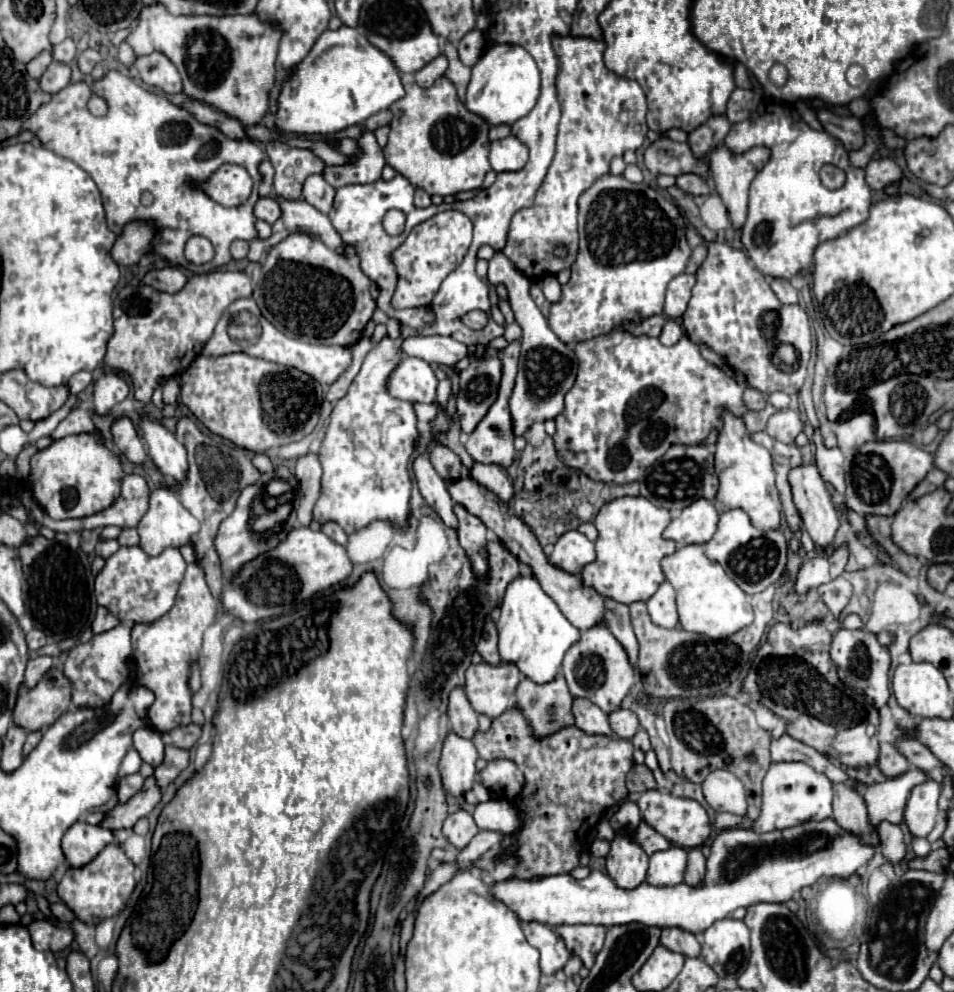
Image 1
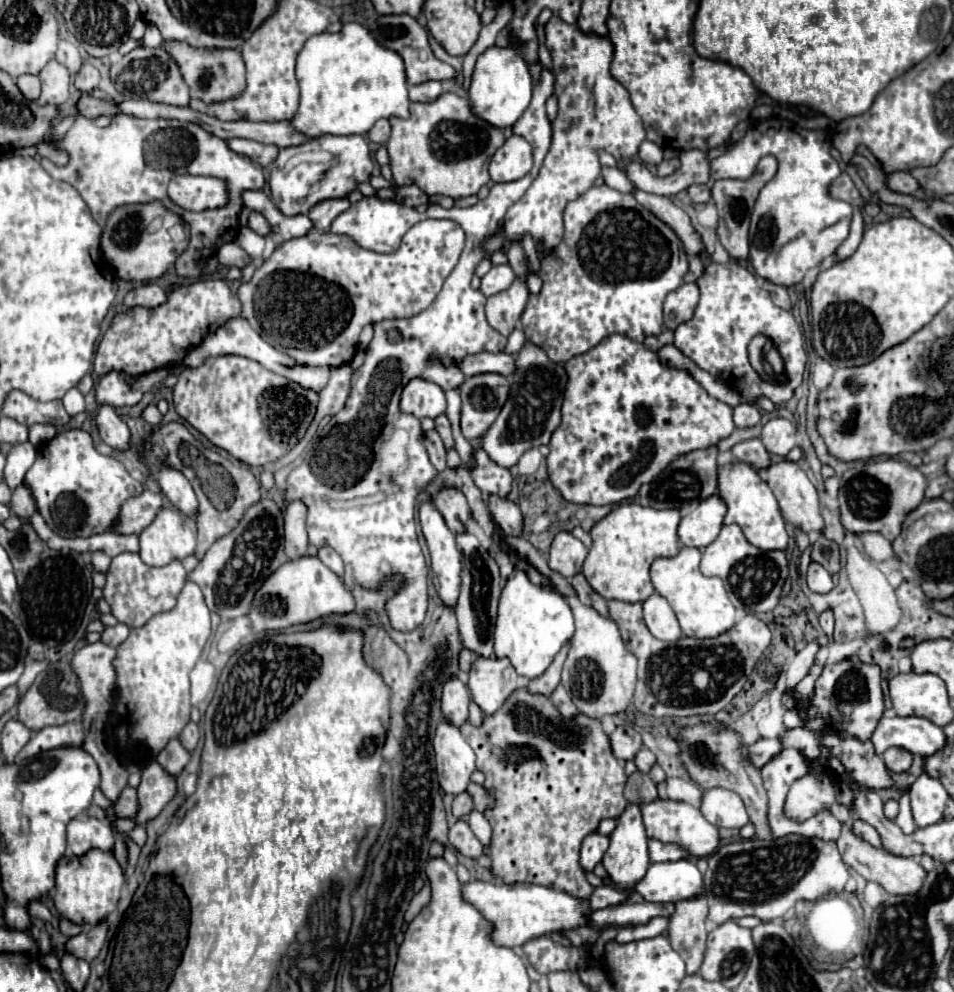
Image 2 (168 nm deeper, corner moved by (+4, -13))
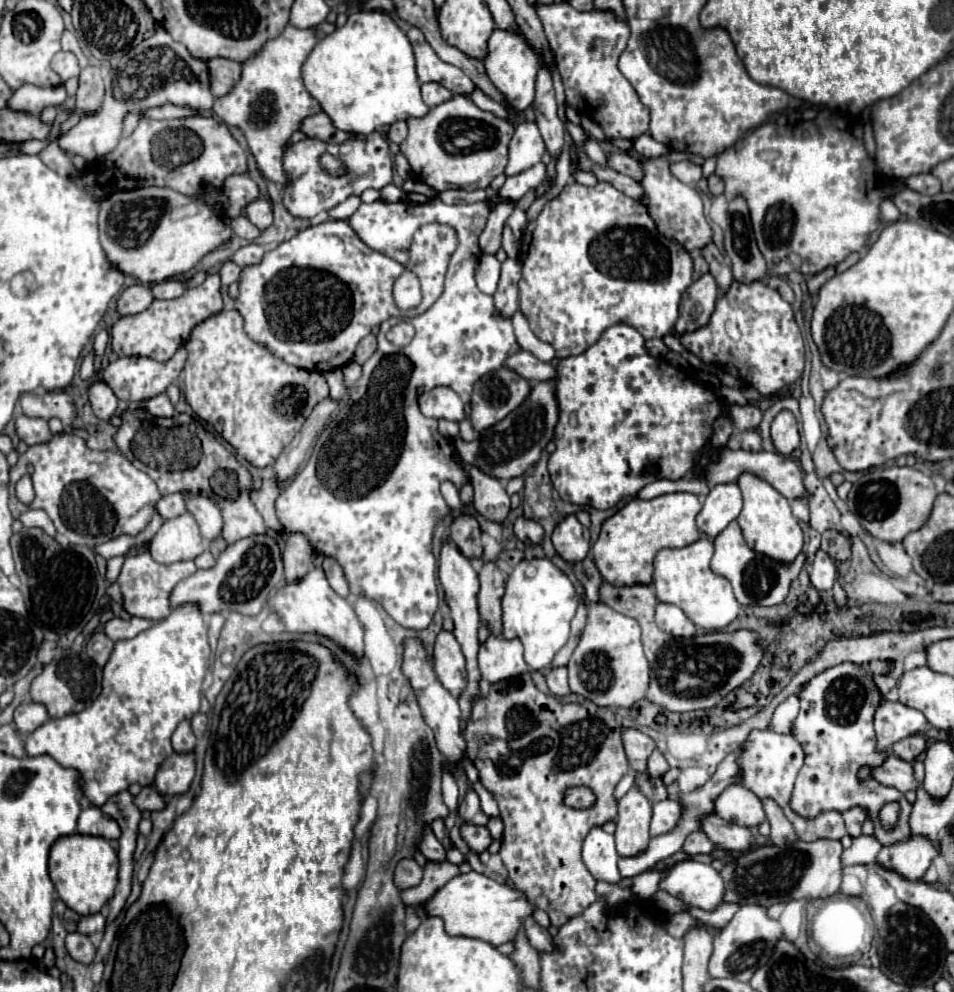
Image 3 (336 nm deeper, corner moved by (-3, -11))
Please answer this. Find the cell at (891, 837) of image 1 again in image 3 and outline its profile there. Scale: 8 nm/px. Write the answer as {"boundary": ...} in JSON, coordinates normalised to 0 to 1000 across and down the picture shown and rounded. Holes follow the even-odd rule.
{"boundary":[[[895,814],[895,816],[889,816],[883,820],[885,828],[887,828],[887,838],[891,844],[901,844],[904,842],[904,830],[908,826],[908,820],[906,816],[901,814]]]}

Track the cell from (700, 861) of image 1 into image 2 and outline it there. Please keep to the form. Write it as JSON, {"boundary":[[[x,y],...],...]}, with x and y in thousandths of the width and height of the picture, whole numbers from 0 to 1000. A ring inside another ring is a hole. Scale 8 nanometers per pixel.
{"boundary":[[[735,902],[735,906],[708,910],[708,920],[701,928],[701,951],[718,969],[720,983],[731,981],[739,965],[741,920],[741,904]]]}

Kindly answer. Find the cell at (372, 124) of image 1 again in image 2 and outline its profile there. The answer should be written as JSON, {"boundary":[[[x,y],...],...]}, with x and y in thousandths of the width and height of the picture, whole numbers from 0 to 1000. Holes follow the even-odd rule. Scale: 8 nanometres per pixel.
{"boundary":[[[399,120],[399,122],[395,122],[395,124],[389,128],[389,132],[385,134],[385,140],[387,140],[387,142],[391,142],[391,144],[401,146],[401,144],[406,144],[408,136],[410,136],[408,122],[406,122],[406,120]]]}

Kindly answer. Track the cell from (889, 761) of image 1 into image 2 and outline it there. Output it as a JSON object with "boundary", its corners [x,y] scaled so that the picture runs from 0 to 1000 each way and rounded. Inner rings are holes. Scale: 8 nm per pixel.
{"boundary":[[[934,753],[923,763],[926,763],[928,771],[932,773],[932,777],[936,777],[936,779],[951,777],[955,773],[955,767],[957,767],[957,761],[944,753]]]}

